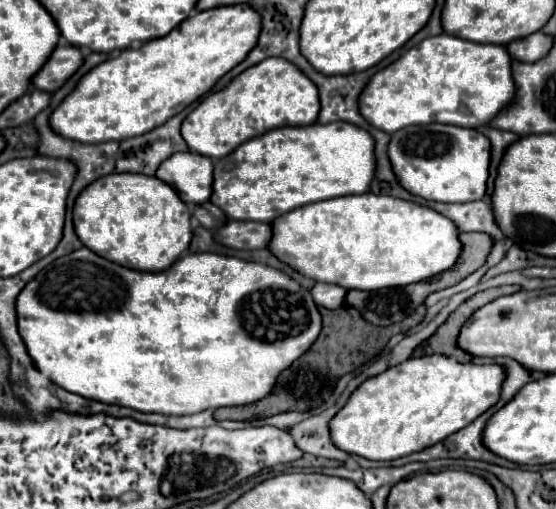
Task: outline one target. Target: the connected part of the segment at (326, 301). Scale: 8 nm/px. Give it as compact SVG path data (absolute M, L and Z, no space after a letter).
M317 282L311 290L311 296L317 302L317 306L323 306L323 308L339 308L343 304L345 294L347 294L347 288L325 284L325 282Z

